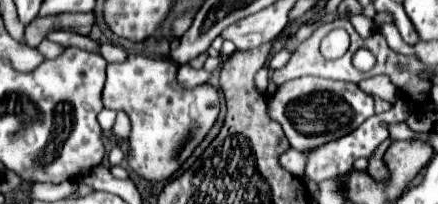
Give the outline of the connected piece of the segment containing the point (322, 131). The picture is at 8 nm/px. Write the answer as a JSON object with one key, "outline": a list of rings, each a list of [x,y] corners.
{"outline":[[[301,77],[277,89],[277,93],[273,95],[273,103],[269,103],[269,115],[273,115],[277,123],[281,123],[293,149],[313,151],[357,129],[365,119],[375,115],[375,105],[373,97],[363,93],[355,83]]]}

